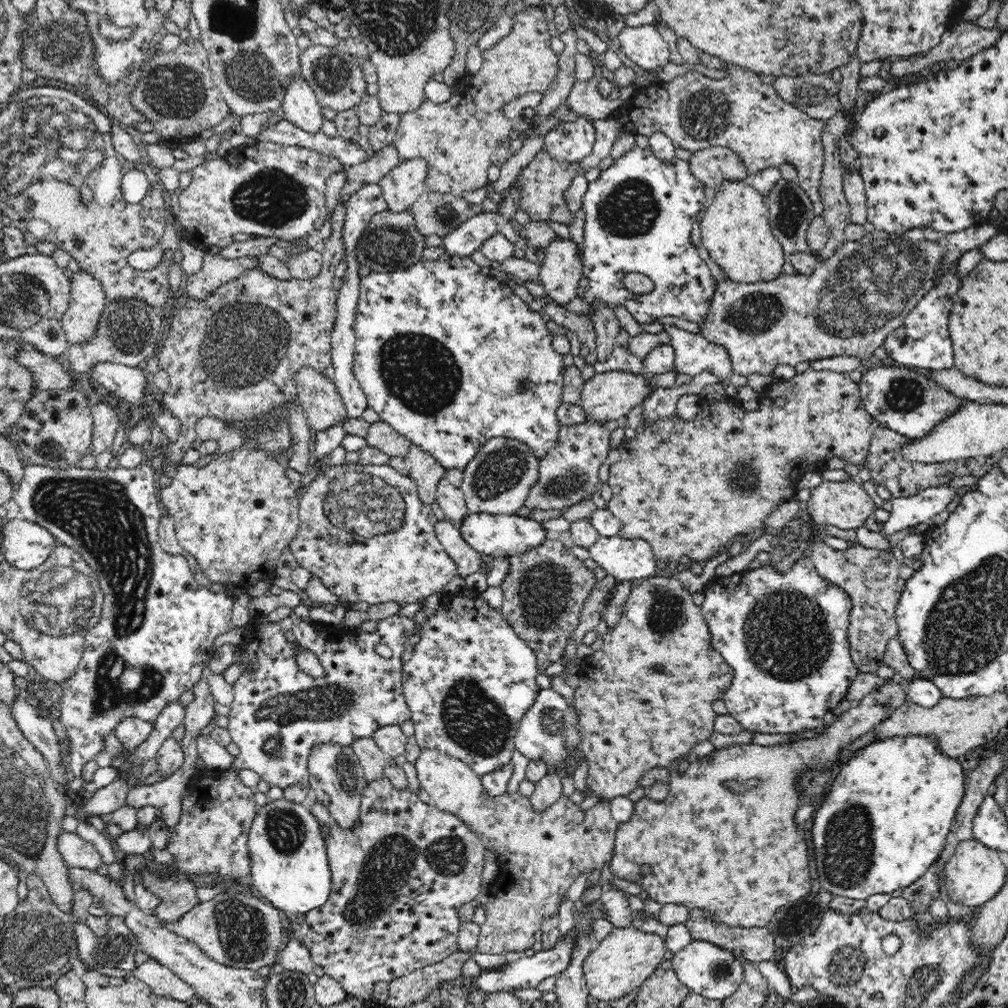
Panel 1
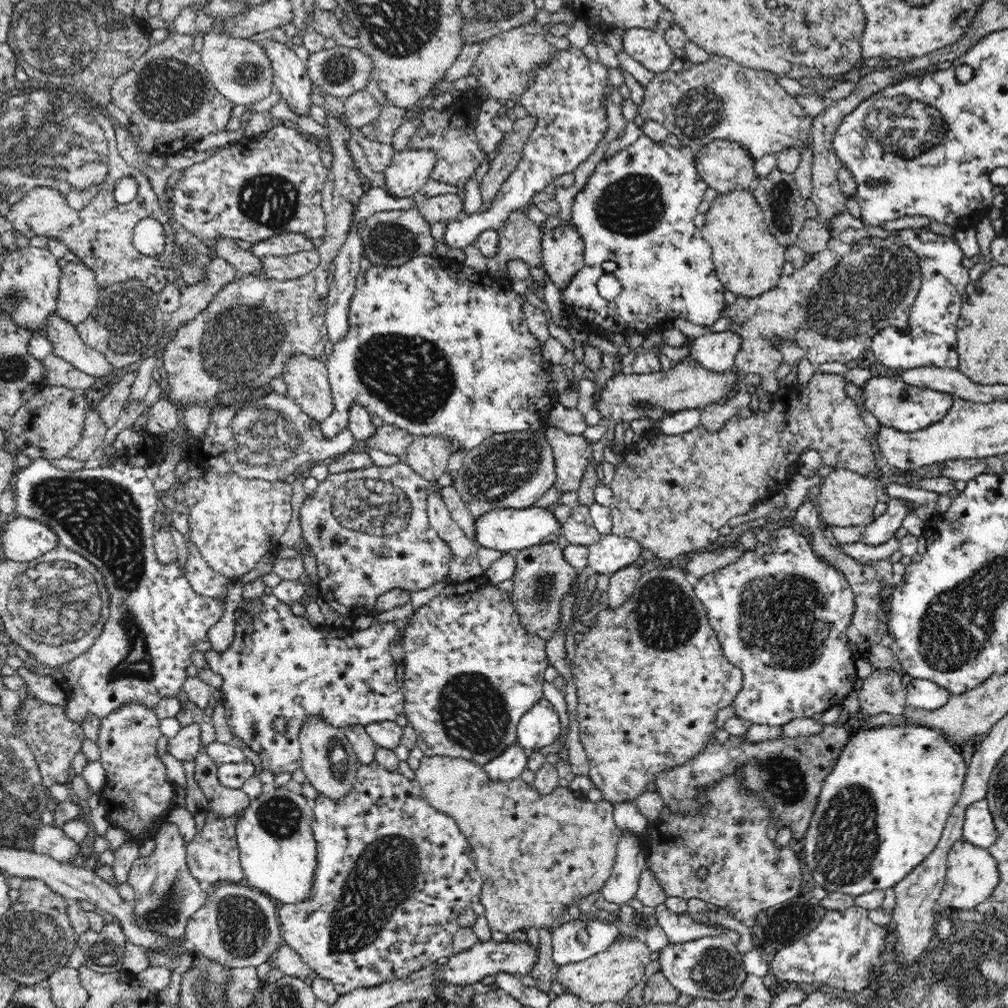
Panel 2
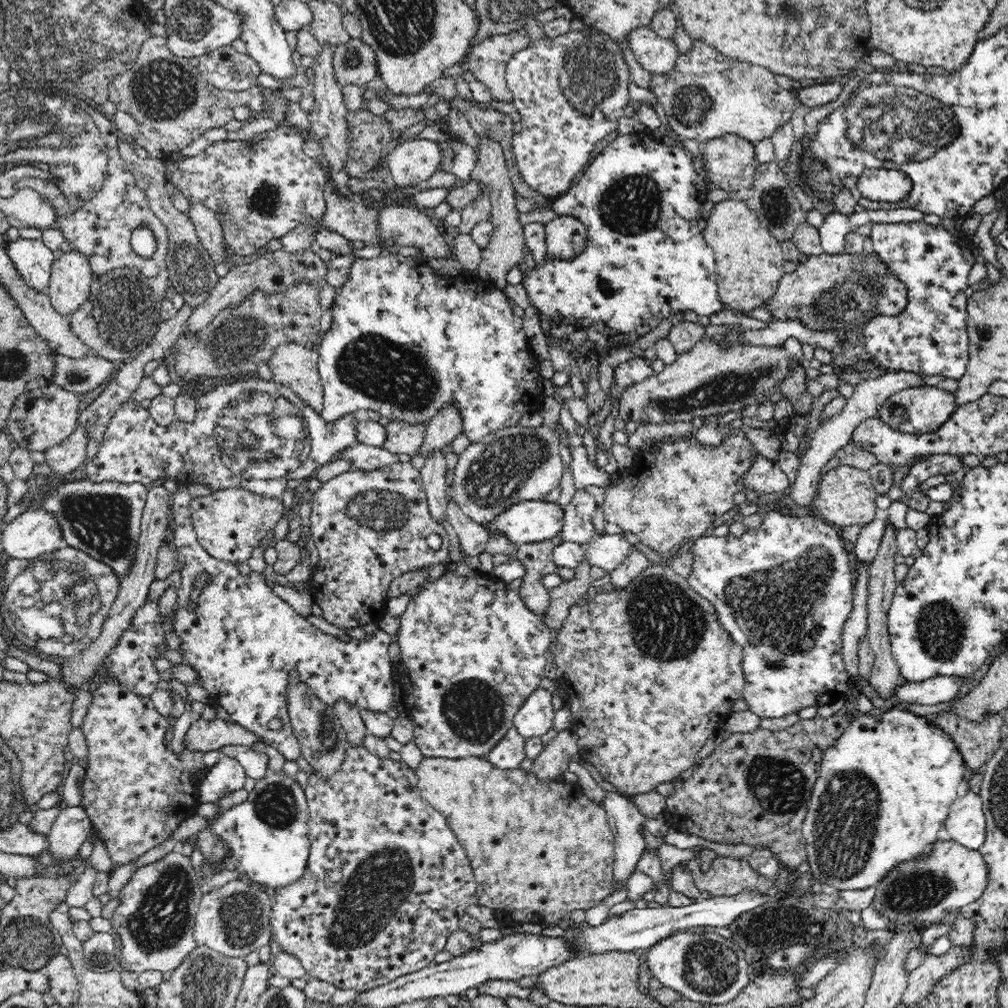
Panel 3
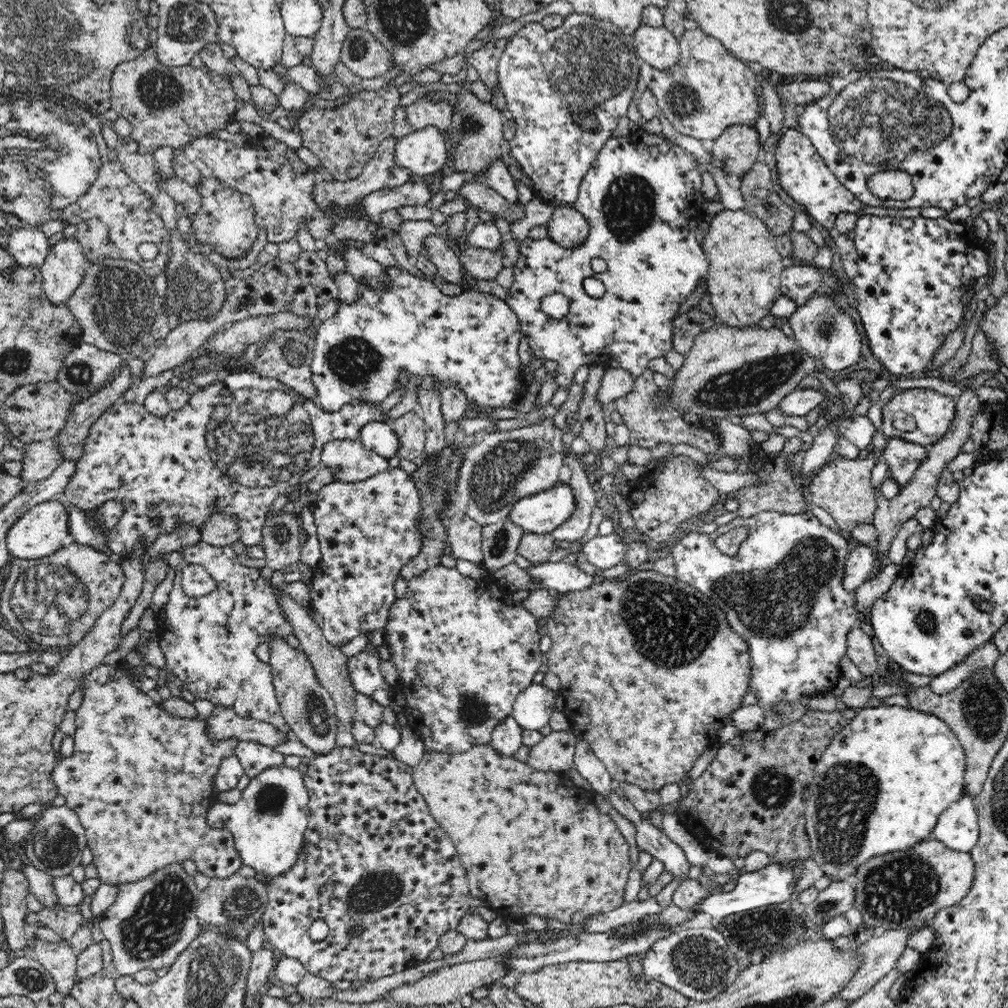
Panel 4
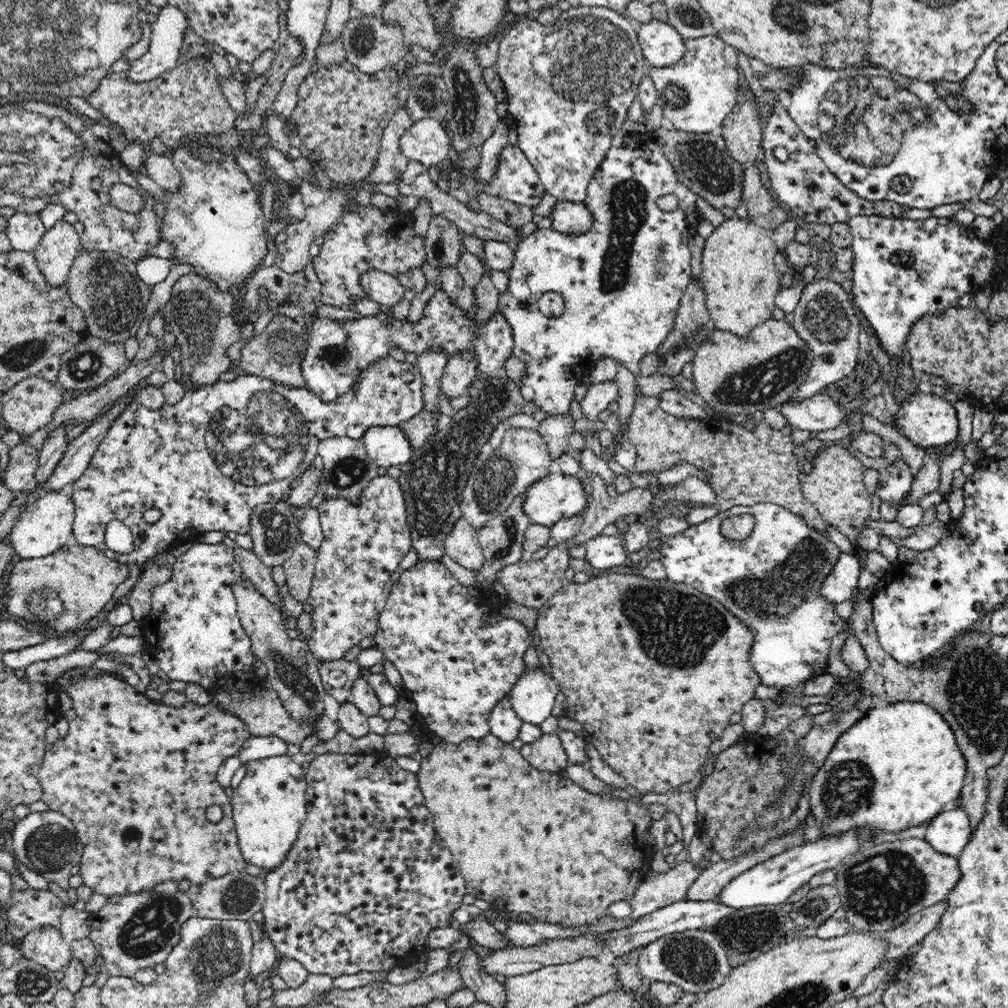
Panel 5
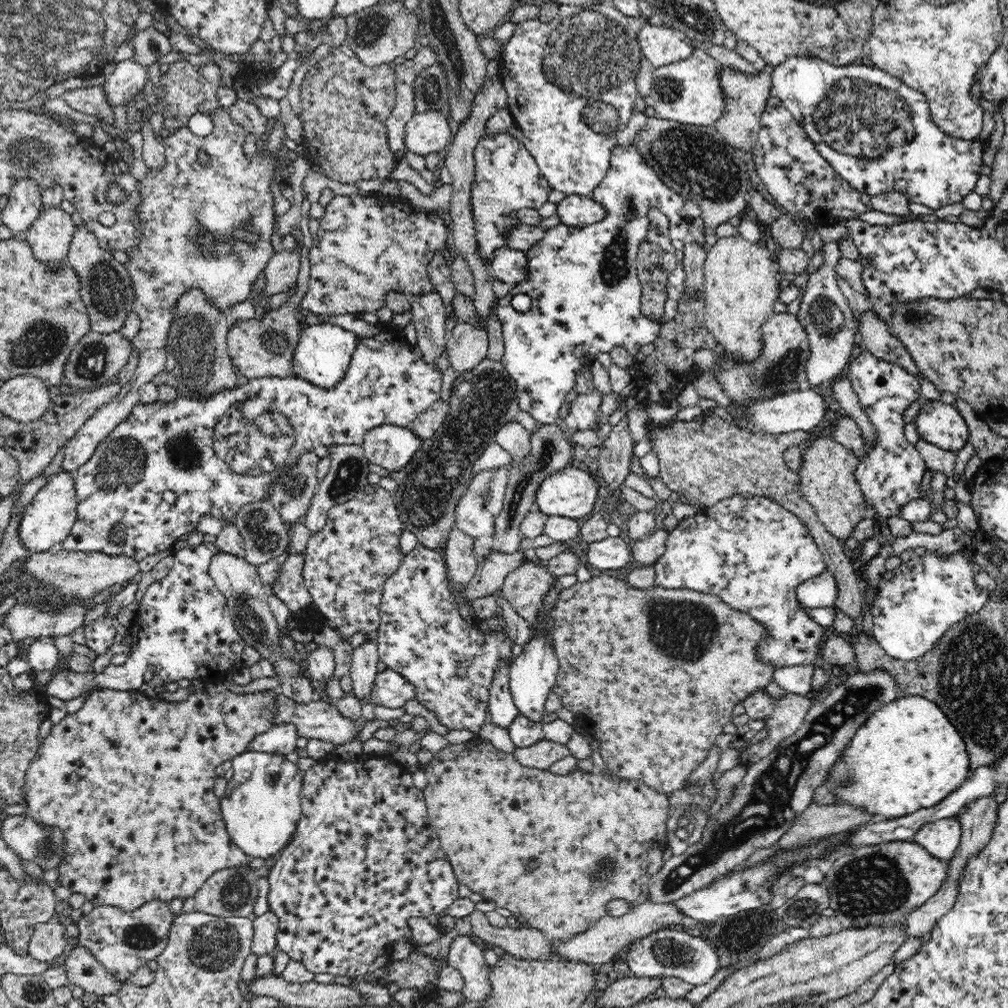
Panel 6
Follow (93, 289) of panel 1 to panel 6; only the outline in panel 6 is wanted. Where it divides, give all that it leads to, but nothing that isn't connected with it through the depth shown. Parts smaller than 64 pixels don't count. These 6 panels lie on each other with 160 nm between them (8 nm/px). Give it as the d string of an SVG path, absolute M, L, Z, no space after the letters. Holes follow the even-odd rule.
M61 207L41 210L25 239L34 258L57 271L66 263L69 246L75 231L72 215Z

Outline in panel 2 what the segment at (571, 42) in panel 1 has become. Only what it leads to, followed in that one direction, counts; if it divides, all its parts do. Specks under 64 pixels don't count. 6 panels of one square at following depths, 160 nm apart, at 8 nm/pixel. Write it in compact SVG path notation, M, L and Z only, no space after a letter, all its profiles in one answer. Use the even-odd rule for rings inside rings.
M529 114L524 119L516 119L512 131L505 134L499 152L492 162L492 168L482 178L480 185L484 208L494 200L502 183L516 170L527 138L533 133L536 124L537 118Z

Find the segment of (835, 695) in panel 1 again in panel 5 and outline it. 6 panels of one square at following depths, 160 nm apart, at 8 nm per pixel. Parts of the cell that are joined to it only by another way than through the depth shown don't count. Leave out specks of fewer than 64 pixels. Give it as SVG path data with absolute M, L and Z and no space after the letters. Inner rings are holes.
M762 503L752 507L733 506L730 510L721 511L709 521L692 525L680 534L663 537L659 559L665 566L668 580L687 584L710 595L750 628L754 634L754 644L749 659L760 677L760 684L784 690L800 686L826 673L833 638L848 630L850 622L838 616L835 611L837 604L829 602L820 594L823 580L834 568L840 553L840 548L830 541L824 532L810 526L799 514L794 514L780 505ZM745 513L755 518L751 534L744 540L726 539L720 533L722 521Z

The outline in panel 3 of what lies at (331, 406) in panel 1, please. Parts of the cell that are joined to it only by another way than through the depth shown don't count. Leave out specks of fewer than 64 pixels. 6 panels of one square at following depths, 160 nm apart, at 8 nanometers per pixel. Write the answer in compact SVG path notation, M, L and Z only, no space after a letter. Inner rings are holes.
M285 342L276 347L268 367L274 381L290 388L301 401L322 414L324 388L318 369L319 355L315 347L302 346L296 342Z

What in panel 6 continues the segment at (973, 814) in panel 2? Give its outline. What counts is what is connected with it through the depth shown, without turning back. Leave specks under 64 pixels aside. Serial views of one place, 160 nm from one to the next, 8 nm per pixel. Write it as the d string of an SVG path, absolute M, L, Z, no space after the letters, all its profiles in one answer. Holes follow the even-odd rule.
M954 817L942 818L926 823L916 832L915 838L915 842L934 857L949 862L960 846L962 827Z

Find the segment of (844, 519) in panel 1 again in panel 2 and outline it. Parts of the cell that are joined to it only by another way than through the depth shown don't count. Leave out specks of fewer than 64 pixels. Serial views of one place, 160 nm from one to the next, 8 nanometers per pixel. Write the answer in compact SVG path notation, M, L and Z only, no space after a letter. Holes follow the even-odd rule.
M834 469L828 476L825 476L824 481L817 490L817 500L815 501L816 507L819 509L820 518L832 526L861 526L865 527L870 524L874 517L872 512L878 503L878 496L876 492L879 488L886 488L890 483L899 483L901 485L911 485L910 487L928 490L936 494L948 494L950 491L955 490L953 478L946 478L941 475L936 478L920 478L909 476L885 476L880 480L874 480L873 475L865 476L848 469Z

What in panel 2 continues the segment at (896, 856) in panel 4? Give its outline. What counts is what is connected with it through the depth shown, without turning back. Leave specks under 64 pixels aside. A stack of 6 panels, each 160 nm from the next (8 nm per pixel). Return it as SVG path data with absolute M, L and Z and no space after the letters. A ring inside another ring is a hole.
M960 840L954 844L948 854L947 864L945 883L938 900L941 913L945 910L976 909L979 904L994 894L994 889L1000 882L1000 871L992 854L987 849L979 848L966 840Z

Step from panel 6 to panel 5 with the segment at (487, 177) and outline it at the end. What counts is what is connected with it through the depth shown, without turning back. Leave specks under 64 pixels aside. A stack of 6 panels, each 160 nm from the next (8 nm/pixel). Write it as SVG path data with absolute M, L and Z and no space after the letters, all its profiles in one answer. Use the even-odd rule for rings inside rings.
M511 144L502 150L496 174L483 191L528 207L538 206L547 193L520 147Z

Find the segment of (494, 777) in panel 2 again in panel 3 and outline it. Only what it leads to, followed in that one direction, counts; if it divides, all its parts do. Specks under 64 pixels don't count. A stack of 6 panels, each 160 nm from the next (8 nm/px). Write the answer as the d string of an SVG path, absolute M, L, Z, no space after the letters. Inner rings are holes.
M513 726L487 754L486 759L494 768L509 771L519 769L525 757L524 737Z

